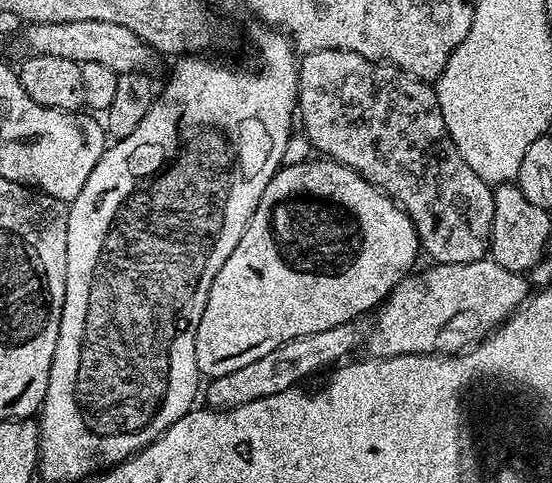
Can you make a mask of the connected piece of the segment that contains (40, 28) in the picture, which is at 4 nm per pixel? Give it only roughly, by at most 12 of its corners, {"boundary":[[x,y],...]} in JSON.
{"boundary":[[113,21],[28,23],[32,55],[150,72],[157,52]]}

